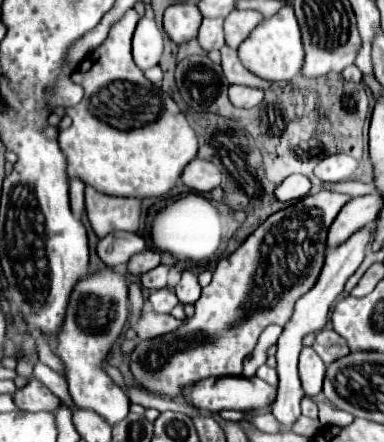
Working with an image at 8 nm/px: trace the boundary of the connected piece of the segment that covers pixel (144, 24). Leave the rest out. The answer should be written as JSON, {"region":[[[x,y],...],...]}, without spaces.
{"region":[[[142,17],[138,21],[138,27],[132,39],[132,55],[134,55],[136,65],[142,71],[158,65],[162,51],[164,51],[164,35],[160,27],[156,25],[156,19]]]}

